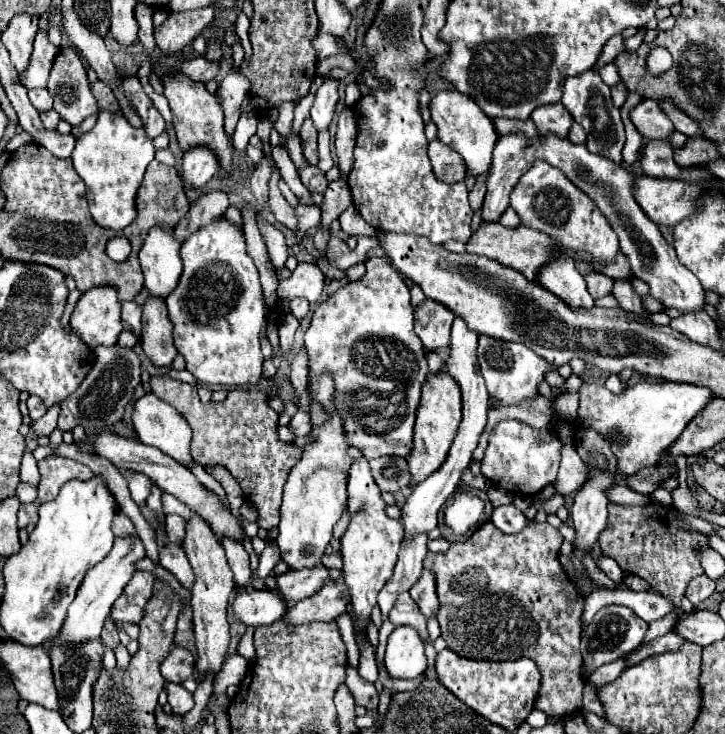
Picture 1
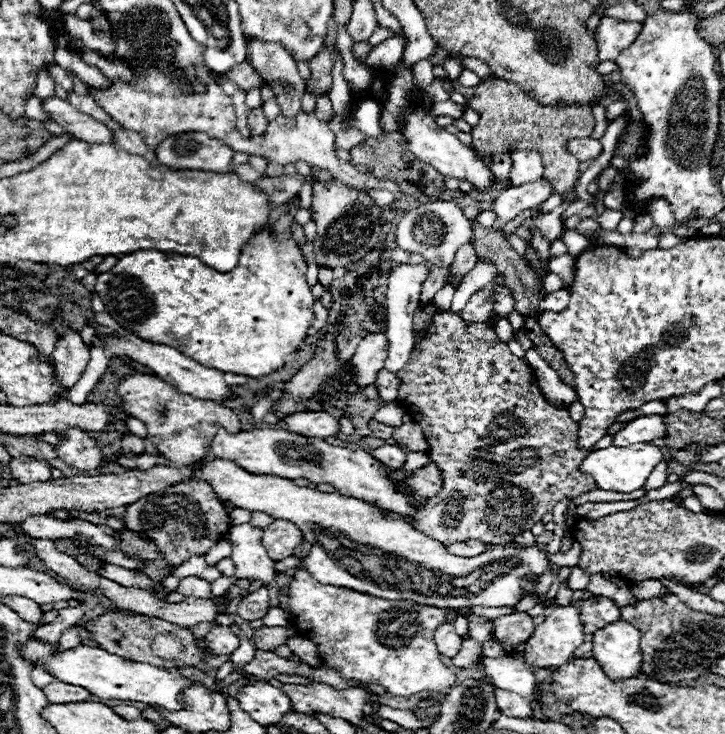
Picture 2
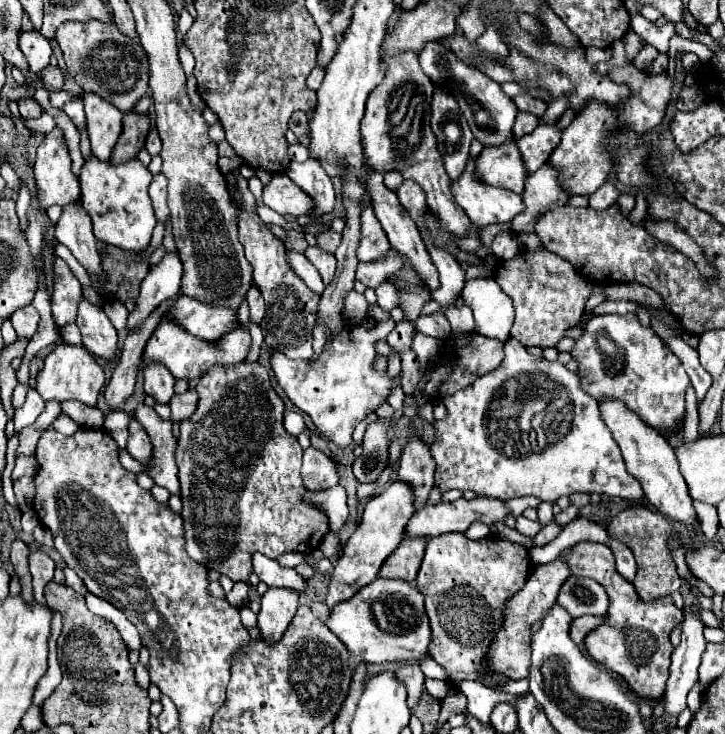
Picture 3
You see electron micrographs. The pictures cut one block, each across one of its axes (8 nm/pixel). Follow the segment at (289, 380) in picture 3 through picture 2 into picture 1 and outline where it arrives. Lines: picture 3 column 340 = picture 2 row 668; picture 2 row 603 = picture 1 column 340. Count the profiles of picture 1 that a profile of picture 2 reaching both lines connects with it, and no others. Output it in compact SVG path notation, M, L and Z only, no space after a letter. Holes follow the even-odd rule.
M368 258L364 264L366 272L360 280L347 283L316 306L310 328L306 330L308 366L310 374L330 372L334 376L336 408L342 414L350 446L358 446L368 460L380 456L408 458L420 388L428 376L426 354L414 332L414 310L404 278L386 260Z

